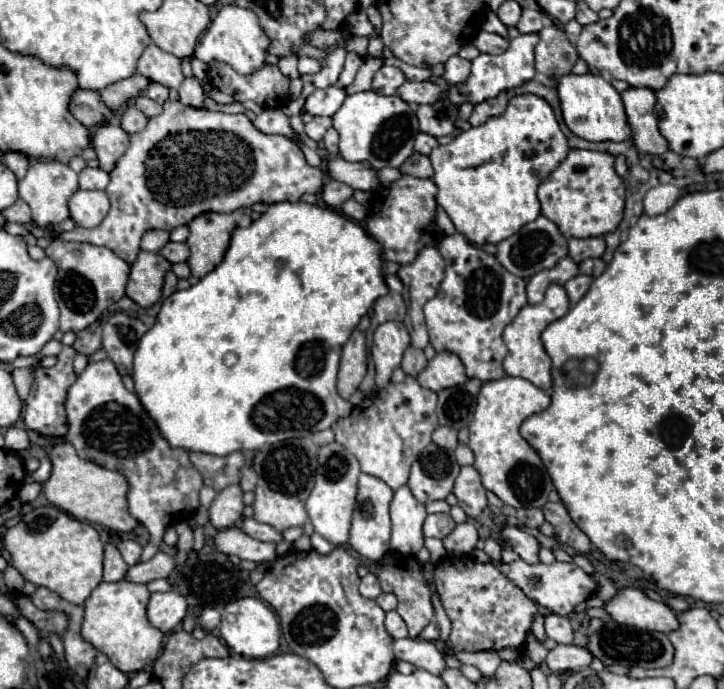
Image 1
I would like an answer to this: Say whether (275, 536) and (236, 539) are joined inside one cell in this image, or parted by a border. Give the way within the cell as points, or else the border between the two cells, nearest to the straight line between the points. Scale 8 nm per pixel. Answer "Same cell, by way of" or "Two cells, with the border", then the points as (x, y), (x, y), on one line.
Two cells, with the border (239, 525), (240, 528), (247, 535), (249, 535), (250, 538), (276, 544)

